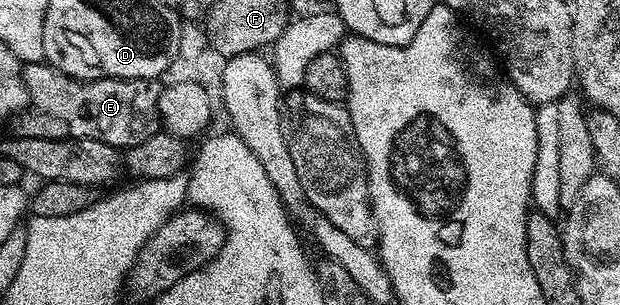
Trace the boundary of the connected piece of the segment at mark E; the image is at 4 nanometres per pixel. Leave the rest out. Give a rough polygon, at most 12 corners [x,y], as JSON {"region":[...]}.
{"region":[[158,79],[23,81],[24,136],[126,150],[160,131]]}

